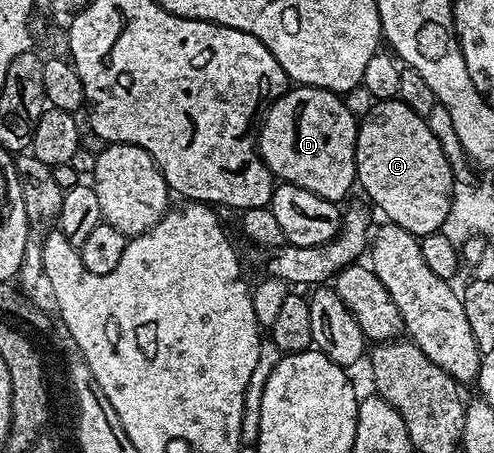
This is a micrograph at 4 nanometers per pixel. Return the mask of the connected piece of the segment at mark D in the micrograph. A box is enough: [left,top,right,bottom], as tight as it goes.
[257,85,359,204]

